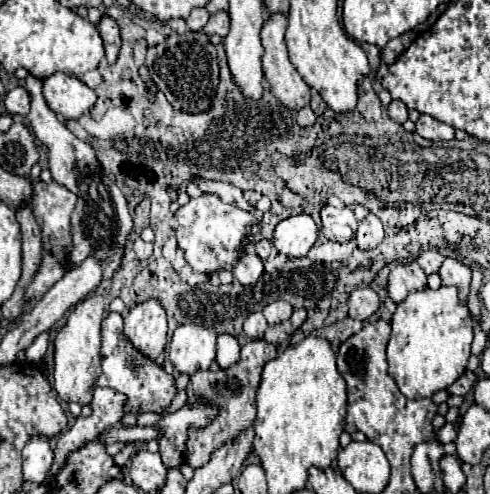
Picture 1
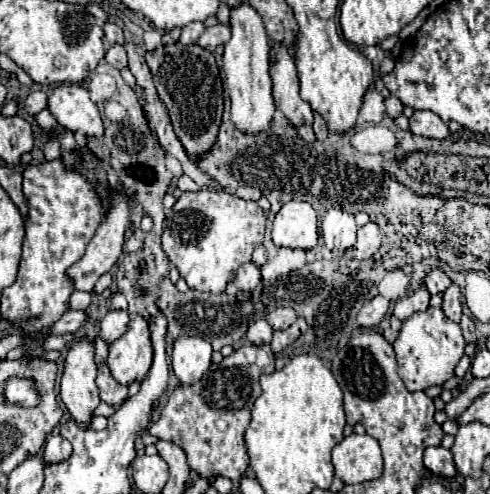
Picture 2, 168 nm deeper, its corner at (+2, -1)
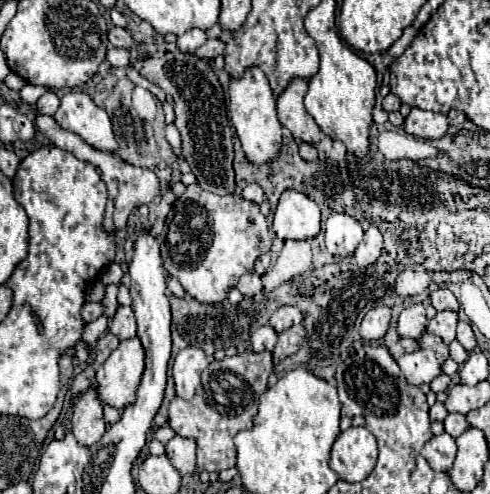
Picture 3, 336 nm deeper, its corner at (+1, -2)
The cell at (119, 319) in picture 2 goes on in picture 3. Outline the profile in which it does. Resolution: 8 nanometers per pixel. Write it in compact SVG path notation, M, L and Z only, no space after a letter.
M119 306L119 308L117 308L117 314L115 314L115 318L111 320L109 332L115 334L115 336L121 338L121 340L135 338L135 316L133 316L131 306Z

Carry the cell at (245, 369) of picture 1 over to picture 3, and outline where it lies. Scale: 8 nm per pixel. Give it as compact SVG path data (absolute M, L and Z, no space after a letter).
M243 352L235 356L227 356L221 362L211 362L207 370L203 372L203 392L197 392L193 400L183 400L183 398L173 398L169 406L169 426L179 434L187 438L197 440L197 474L201 470L207 472L221 472L225 468L231 468L237 464L237 452L233 444L233 436L239 430L251 428L253 426L253 416L257 414L257 404L259 396L267 390L267 378L273 370L273 360L271 352Z

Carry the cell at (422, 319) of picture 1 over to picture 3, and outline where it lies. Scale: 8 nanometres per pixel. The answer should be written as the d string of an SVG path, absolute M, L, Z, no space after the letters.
M427 330L419 338L419 344L421 344L421 350L399 358L399 368L405 374L407 382L413 386L431 382L435 376L439 376L441 362L449 356L447 344L441 338L429 334Z

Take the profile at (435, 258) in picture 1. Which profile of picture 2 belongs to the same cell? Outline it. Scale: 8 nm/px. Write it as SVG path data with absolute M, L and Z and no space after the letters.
M434 267L426 273L424 277L424 283L428 287L428 291L434 295L434 293L444 293L444 289L450 285L450 277L440 269L440 267Z

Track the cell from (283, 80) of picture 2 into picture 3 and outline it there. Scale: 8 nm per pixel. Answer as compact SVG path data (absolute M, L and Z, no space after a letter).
M295 78L277 98L277 112L281 124L293 134L293 138L315 146L321 138L321 130L317 130L317 124L303 106L305 90L307 90L307 80Z

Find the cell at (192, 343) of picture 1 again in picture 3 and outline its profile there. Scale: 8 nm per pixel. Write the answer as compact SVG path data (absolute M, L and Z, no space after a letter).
M185 348L175 356L171 376L175 382L175 394L189 400L201 384L201 374L207 368L207 356L201 348Z

